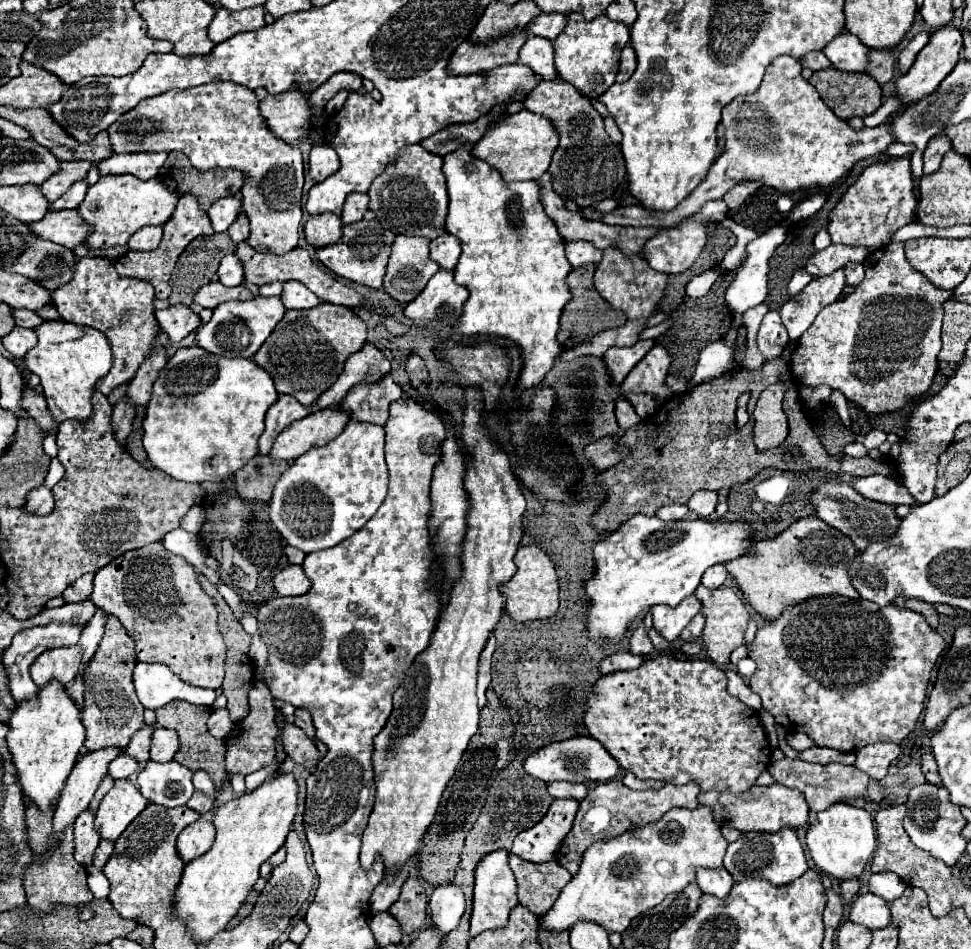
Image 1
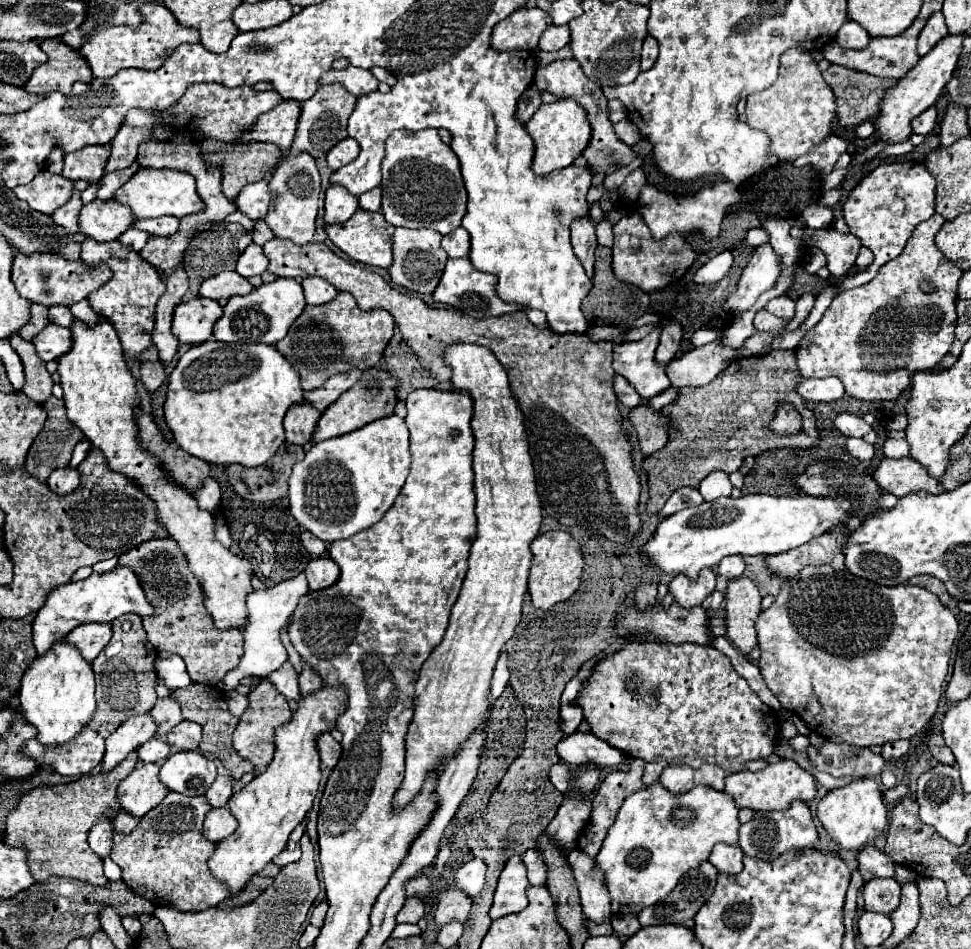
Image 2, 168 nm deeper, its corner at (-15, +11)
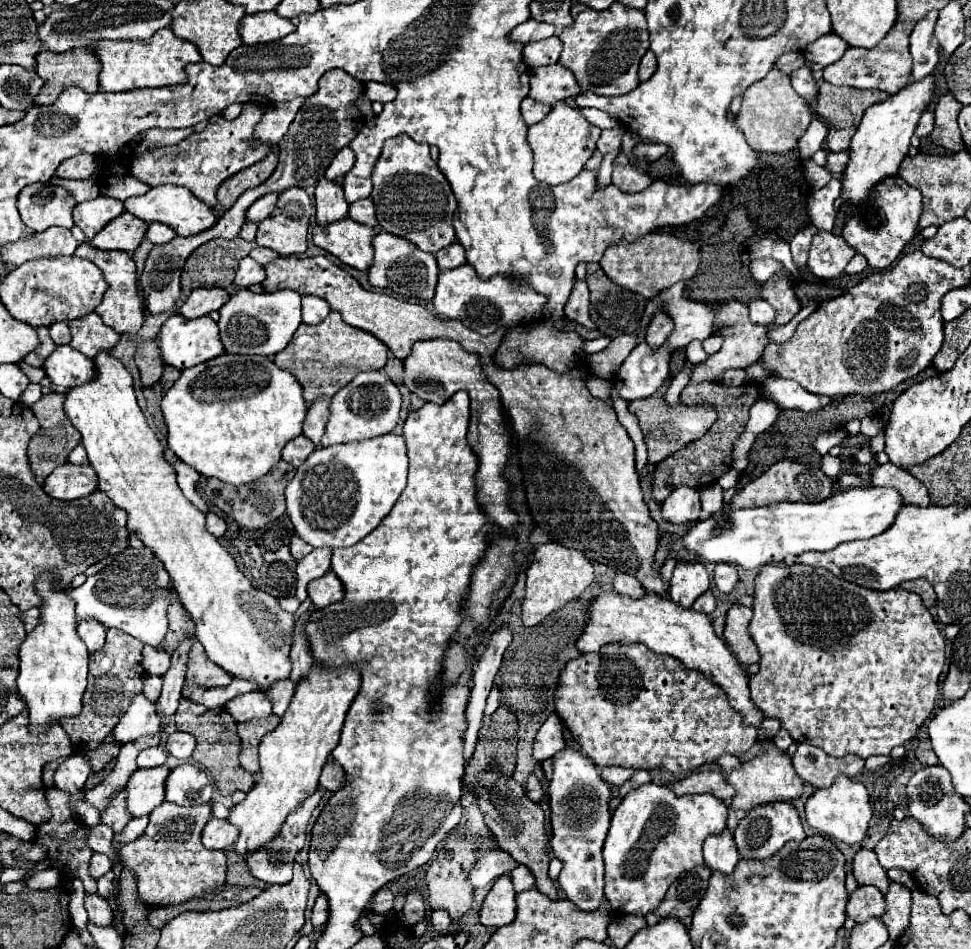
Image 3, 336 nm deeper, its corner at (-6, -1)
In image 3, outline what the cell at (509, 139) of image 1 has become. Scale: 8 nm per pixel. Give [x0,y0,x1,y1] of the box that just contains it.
[528,103,600,185]

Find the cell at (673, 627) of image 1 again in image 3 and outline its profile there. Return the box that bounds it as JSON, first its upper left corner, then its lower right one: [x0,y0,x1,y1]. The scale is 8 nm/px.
[670,563,710,609]

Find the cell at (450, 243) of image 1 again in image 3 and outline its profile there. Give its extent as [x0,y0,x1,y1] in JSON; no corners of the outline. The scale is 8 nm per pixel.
[436,243,466,271]

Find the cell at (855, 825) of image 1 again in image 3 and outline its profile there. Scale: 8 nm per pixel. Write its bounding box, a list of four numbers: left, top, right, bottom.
[806,775,872,845]

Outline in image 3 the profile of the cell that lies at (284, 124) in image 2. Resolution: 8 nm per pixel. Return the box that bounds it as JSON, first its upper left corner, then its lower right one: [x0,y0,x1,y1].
[130,103,276,209]

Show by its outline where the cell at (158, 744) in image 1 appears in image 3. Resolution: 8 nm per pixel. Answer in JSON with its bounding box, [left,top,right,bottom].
[164,731,196,761]

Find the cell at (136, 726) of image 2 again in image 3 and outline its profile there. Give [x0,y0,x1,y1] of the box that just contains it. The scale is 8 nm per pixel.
[114,695,160,745]

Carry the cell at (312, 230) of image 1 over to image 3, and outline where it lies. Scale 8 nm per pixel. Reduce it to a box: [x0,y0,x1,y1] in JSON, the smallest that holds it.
[316,179,348,227]

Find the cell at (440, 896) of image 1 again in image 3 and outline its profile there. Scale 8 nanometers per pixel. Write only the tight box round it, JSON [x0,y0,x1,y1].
[468,849,518,889]

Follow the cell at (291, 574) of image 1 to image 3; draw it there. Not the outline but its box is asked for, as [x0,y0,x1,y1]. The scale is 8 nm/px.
[308,571,344,609]

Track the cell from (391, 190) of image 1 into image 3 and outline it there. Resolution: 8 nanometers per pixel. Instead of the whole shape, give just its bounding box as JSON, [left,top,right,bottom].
[370,135,456,253]

